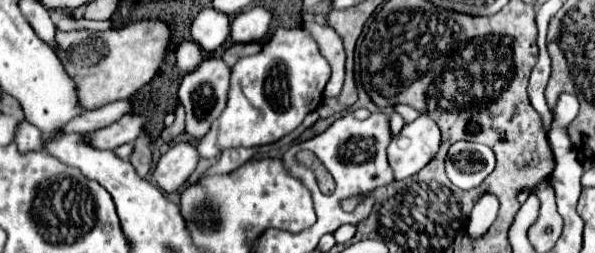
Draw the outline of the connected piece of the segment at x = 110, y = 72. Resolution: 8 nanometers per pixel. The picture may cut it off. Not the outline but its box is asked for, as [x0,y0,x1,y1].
[55,21,171,109]

